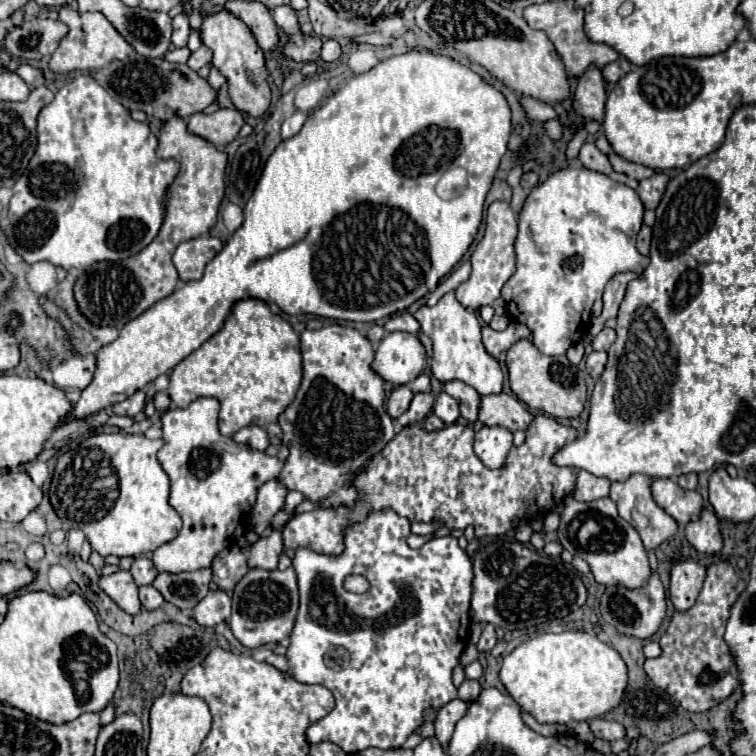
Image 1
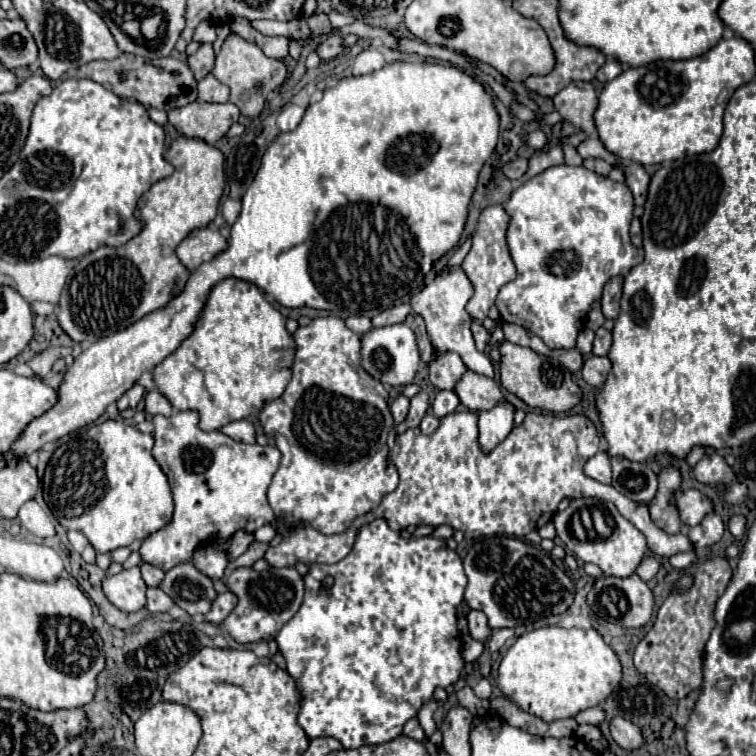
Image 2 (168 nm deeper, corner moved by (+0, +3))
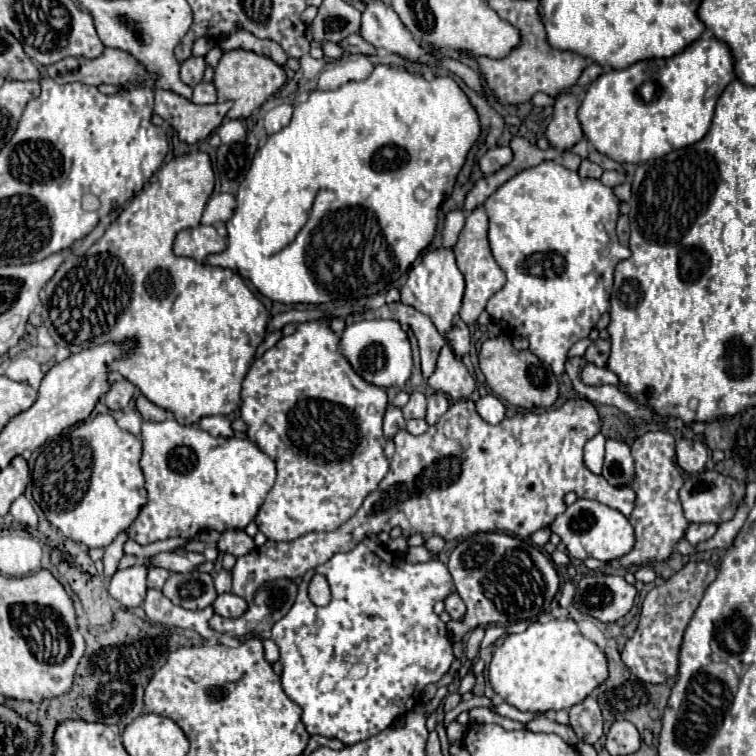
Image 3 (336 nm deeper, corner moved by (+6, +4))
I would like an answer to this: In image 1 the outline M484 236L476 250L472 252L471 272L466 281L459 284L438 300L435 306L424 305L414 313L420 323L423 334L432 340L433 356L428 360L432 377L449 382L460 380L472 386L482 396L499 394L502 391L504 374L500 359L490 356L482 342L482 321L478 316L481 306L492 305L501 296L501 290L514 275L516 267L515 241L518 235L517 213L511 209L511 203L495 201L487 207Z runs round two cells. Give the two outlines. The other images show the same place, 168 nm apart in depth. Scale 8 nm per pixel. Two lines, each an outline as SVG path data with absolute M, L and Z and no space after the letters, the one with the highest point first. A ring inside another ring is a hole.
M506 201L490 203L485 213L487 229L469 259L471 261L469 278L455 288L458 302L475 312L478 312L481 306L492 305L501 296L504 284L514 275L516 267L514 244L518 235L517 213L511 209L511 203Z
M455 291L447 292L435 306L424 305L418 308L413 315L420 323L423 334L432 340L434 346L433 356L428 360L432 377L441 383L460 380L472 386L482 396L503 392L504 374L500 359L490 356L483 346L482 321L478 312L462 306L455 296Z

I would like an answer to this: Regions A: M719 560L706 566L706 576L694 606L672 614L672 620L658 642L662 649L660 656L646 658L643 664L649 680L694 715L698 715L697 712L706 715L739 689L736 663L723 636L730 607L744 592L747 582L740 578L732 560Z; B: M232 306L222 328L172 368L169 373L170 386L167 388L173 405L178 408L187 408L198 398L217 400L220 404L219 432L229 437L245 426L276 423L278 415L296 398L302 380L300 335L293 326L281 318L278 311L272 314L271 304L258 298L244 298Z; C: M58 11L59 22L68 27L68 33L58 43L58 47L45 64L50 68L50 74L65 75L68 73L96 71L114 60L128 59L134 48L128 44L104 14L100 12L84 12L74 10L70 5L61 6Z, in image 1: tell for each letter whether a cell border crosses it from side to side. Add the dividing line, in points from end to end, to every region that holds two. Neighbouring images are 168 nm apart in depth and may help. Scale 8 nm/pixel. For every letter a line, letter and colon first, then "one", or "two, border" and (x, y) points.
A: one
B: one
C: one

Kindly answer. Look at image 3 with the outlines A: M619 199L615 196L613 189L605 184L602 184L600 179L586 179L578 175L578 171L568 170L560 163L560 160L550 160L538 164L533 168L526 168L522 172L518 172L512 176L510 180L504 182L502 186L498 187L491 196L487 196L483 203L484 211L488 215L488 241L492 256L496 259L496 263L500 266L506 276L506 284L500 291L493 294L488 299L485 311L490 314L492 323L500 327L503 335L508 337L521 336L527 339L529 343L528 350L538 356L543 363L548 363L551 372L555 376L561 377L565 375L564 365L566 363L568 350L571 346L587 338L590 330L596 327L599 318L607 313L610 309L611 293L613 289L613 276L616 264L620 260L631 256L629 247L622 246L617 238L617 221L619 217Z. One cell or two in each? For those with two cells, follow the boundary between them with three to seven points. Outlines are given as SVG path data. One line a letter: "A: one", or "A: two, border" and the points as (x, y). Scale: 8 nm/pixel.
A: one

